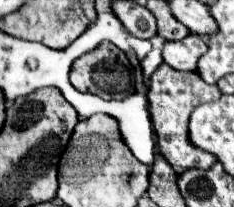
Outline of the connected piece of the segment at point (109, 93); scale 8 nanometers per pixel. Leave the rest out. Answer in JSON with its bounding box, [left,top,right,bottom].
[71,41,135,99]

